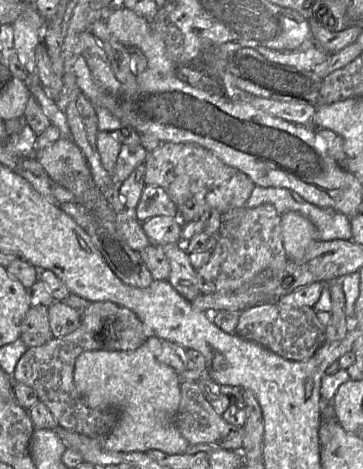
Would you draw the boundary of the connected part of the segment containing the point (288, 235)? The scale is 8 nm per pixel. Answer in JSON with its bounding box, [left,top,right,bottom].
[281,212,320,262]

